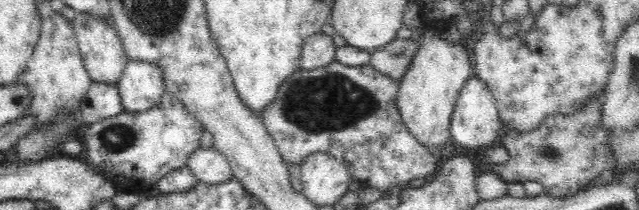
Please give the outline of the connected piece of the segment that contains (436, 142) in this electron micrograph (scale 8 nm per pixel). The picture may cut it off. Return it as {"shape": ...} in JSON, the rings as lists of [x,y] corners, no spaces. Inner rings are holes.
{"shape":[[[424,32],[422,41],[408,71],[399,81],[400,91],[396,105],[406,129],[420,144],[430,149],[445,149],[451,141],[450,122],[460,91],[464,83],[473,75],[474,67],[470,57],[471,41],[461,41],[454,45],[442,39],[439,33]]]}

